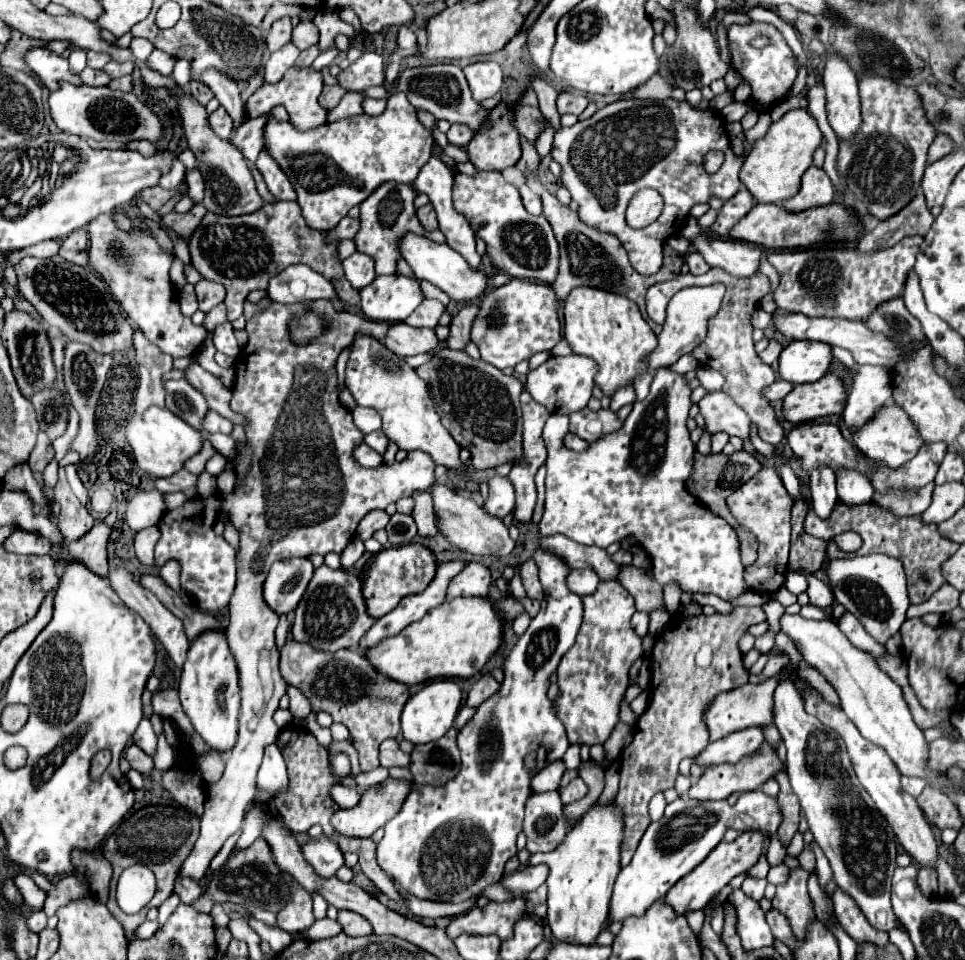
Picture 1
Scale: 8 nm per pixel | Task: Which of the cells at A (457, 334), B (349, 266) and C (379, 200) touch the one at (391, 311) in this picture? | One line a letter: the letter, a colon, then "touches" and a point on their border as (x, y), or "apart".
A: apart
B: touches (367, 284)
C: touches (386, 275)

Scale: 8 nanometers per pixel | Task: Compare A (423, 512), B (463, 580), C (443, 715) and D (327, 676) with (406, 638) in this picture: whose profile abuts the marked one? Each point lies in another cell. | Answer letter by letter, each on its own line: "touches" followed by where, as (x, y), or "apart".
A: apart
B: touches (465, 596)
C: touches (442, 678)
D: touches (381, 674)

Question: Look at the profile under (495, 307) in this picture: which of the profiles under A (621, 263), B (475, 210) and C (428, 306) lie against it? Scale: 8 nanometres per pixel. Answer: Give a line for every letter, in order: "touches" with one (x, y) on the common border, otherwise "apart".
A: touches (554, 291)
B: touches (532, 279)
C: apart

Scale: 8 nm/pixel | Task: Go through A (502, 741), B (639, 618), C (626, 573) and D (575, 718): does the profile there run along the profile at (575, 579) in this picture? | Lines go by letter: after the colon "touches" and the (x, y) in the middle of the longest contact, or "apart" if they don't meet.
A: touches (569, 587)
B: apart
C: apart
D: touches (593, 592)

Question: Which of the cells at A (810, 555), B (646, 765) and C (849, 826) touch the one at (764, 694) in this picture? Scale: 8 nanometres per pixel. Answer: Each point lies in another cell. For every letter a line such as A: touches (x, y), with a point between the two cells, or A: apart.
A: apart
B: touches (711, 702)
C: touches (774, 691)

